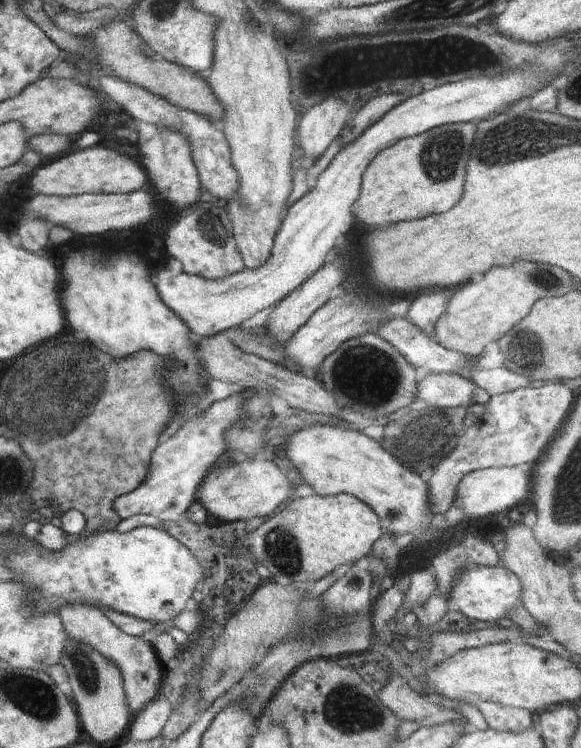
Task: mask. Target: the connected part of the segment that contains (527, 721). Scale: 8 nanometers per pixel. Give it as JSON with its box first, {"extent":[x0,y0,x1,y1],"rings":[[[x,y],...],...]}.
{"extent":[477,700,533,732],"rings":[[[491,700],[480,701],[477,707],[492,730],[520,732],[533,725],[533,713],[520,707],[509,707]]]}

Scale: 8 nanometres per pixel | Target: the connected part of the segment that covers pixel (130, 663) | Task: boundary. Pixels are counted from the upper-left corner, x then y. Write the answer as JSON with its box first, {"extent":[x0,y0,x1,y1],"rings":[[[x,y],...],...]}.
{"extent":[58,601,167,714],"rings":[[[82,601],[59,606],[58,614],[68,637],[88,643],[97,650],[97,653],[110,659],[121,670],[130,712],[138,714],[149,702],[152,702],[157,692],[160,691],[162,681],[167,677],[161,671],[164,666],[152,643],[145,638],[127,635],[122,632],[121,628],[114,626],[98,607],[93,607]]]}

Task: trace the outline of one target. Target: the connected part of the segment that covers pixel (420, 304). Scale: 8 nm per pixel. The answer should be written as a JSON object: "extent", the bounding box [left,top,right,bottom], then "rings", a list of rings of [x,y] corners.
{"extent":[406,289,453,342],"rings":[[[442,289],[440,292],[426,291],[426,294],[413,296],[412,305],[406,318],[414,326],[417,326],[424,334],[427,334],[434,342],[435,322],[446,312],[449,300],[453,298],[453,290]]]}

